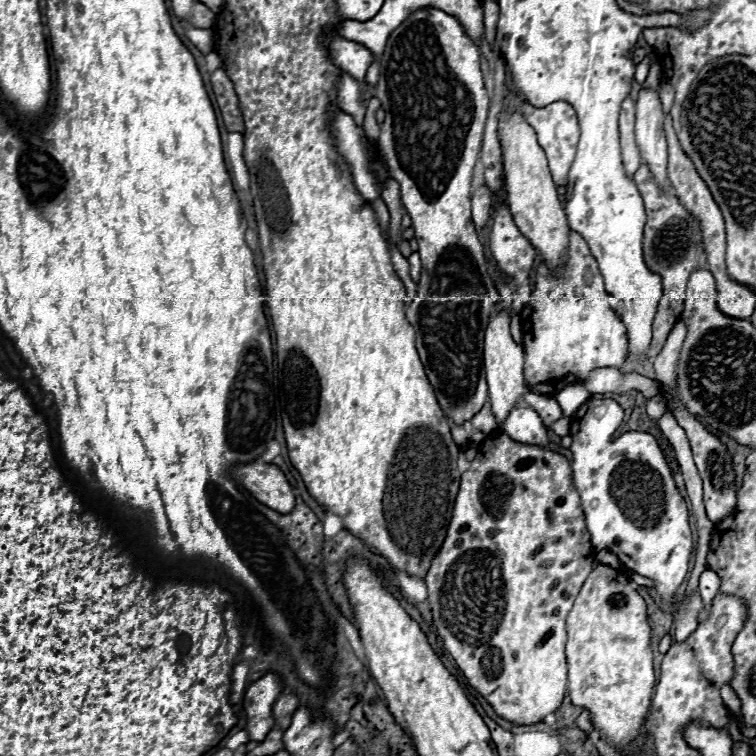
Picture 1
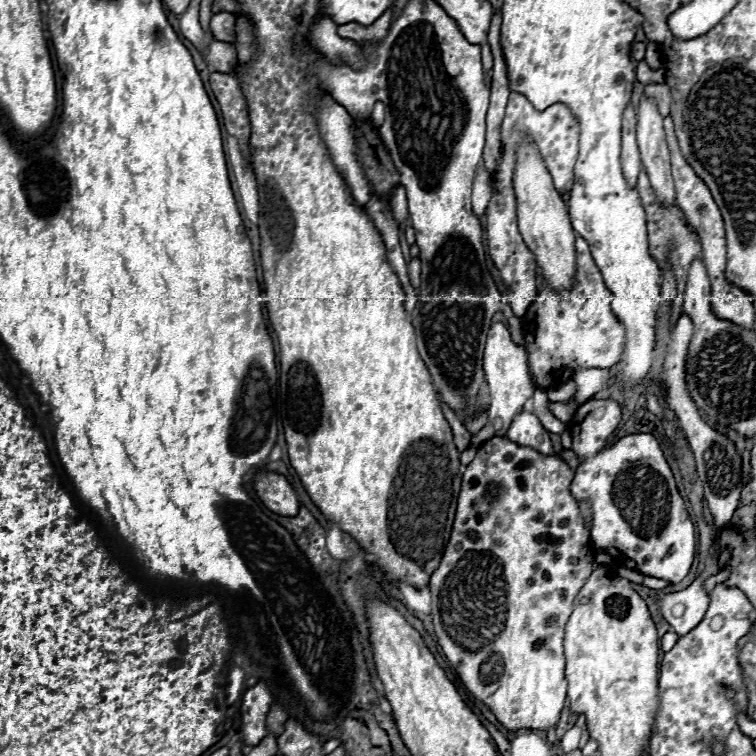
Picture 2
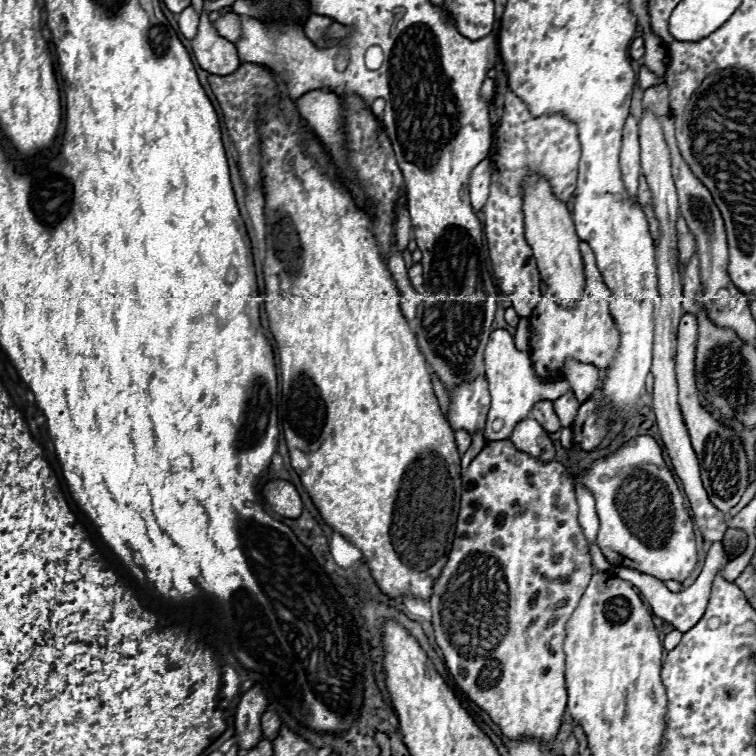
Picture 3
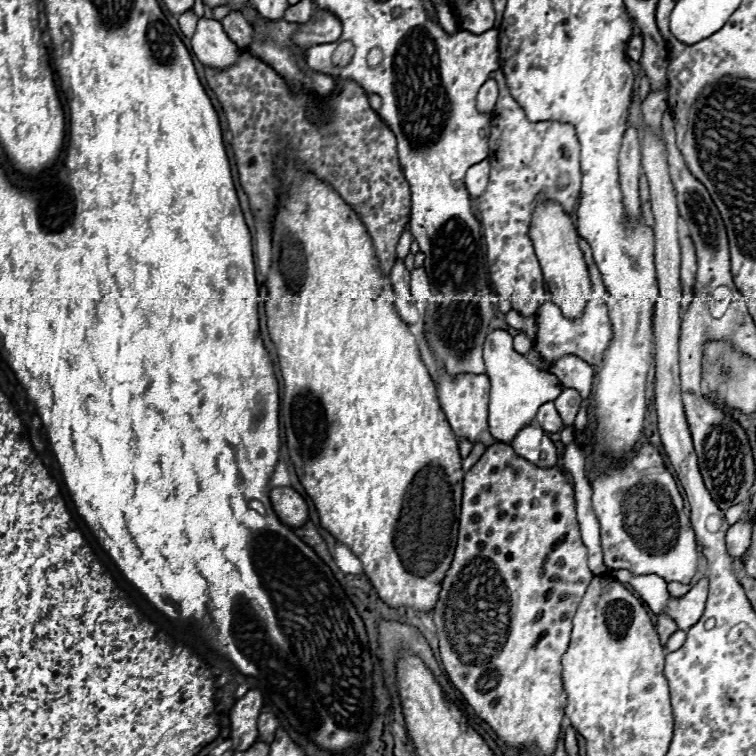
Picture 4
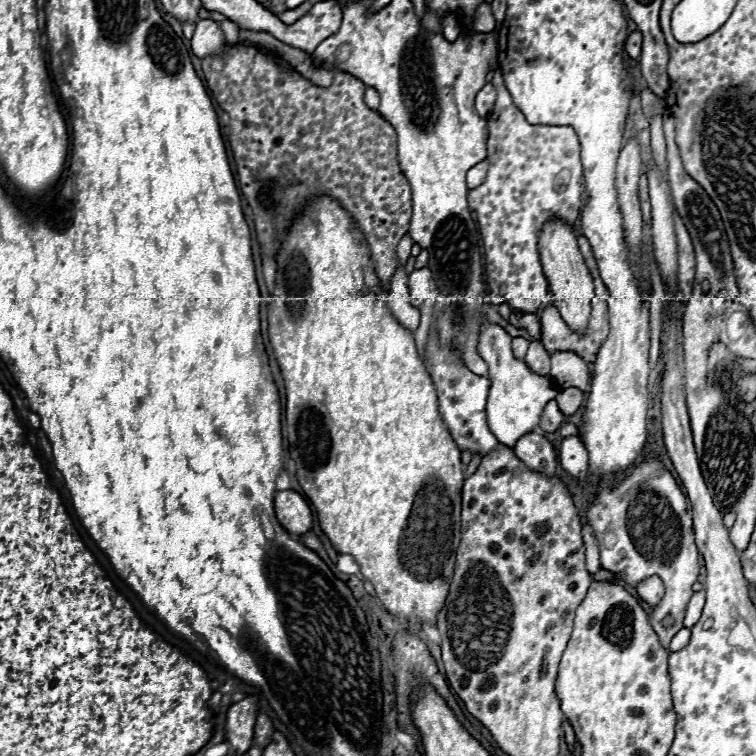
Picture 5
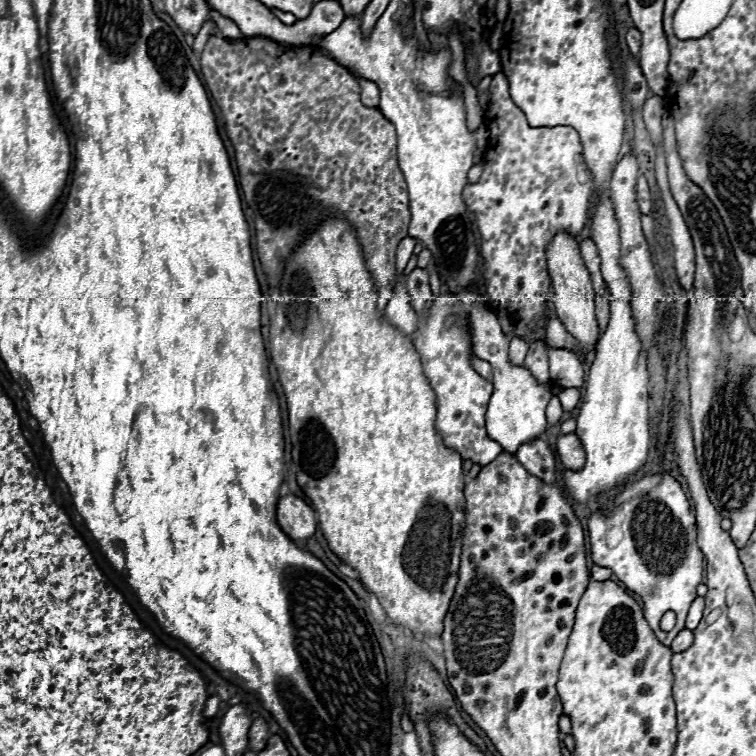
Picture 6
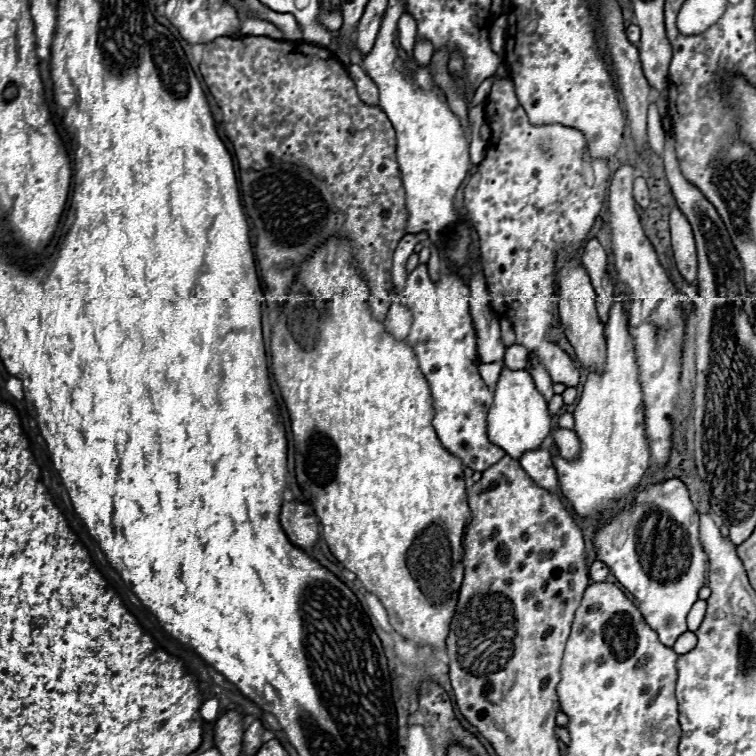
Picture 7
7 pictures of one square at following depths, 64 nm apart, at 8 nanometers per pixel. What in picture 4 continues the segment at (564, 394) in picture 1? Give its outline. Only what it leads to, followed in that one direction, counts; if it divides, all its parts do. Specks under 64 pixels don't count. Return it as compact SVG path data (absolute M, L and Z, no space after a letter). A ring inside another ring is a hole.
M492 330L486 336L484 342L484 362L486 362L486 374L490 378L490 404L488 404L488 424L490 424L490 434L498 440L498 442L512 442L512 438L516 438L516 434L524 428L530 426L538 414L538 408L550 400L556 400L560 396L560 392L564 390L564 386L558 382L558 378L550 372L542 372L536 366L532 366L528 362L526 356L514 352L512 348L512 336L506 330Z

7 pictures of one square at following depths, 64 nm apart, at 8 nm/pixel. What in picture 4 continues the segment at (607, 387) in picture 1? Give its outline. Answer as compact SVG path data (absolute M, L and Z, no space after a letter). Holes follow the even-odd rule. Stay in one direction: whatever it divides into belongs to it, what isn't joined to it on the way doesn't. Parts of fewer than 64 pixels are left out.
M558 358L556 362L552 362L550 366L550 374L554 374L564 388L576 388L580 390L580 394L586 398L592 390L592 380L594 380L594 368L590 364L586 364L580 358Z

